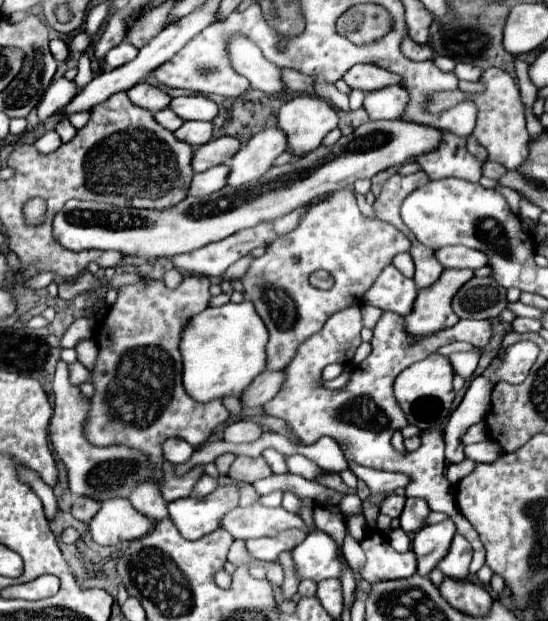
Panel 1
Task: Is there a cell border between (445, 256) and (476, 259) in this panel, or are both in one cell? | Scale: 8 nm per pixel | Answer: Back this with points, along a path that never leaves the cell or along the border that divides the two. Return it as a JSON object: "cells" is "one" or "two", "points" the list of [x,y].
{"cells":"one","points":[[457,260]]}

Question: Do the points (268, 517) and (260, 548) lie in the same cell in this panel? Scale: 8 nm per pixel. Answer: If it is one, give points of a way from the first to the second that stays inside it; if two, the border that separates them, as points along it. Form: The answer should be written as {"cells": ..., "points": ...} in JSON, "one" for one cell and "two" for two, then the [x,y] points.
{"cells":"two","points":[[246,541],[250,539],[264,537],[275,537],[282,531],[293,528],[298,528],[300,531],[305,531],[307,533]]}

